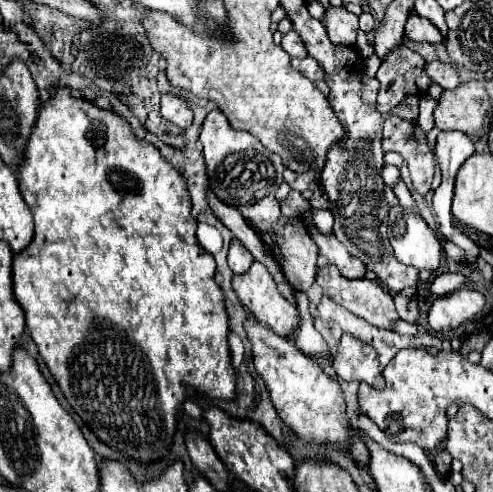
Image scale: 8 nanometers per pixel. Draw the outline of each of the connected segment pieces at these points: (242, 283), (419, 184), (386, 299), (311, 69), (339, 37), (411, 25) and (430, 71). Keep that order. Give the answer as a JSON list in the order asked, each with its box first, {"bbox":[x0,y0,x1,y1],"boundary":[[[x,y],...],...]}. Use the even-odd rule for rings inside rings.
[{"bbox":[232,263,300,335],"boundary":[[[252,263],[250,269],[244,273],[244,275],[236,275],[232,277],[232,287],[234,287],[234,293],[238,295],[238,299],[242,301],[242,305],[266,327],[270,327],[274,333],[278,335],[288,335],[298,323],[300,323],[300,317],[298,317],[298,311],[296,307],[292,307],[292,303],[288,303],[280,291],[276,291],[276,283],[272,279],[272,275],[268,273],[268,269],[260,263]]]},{"bbox":[382,117,434,195],"boundary":[[[388,117],[384,121],[382,149],[396,151],[404,157],[410,169],[412,189],[416,193],[426,195],[430,191],[434,175],[434,153],[426,145],[426,133],[420,131],[416,123]]]},{"bbox":[316,263,398,329],"boundary":[[[326,263],[324,267],[316,269],[316,283],[324,289],[324,295],[328,295],[336,303],[344,305],[348,311],[352,311],[354,315],[366,319],[368,323],[372,323],[376,327],[388,327],[390,329],[390,321],[398,319],[392,295],[382,291],[382,287],[378,283],[374,283],[374,281],[370,281],[366,277],[362,277],[362,279],[346,279],[332,263]]]},{"bbox":[292,57,324,81],"boundary":[[[304,57],[304,59],[292,59],[292,67],[296,71],[300,71],[304,77],[308,77],[310,81],[318,81],[324,79],[324,71],[320,67],[320,63],[312,57]]]},{"bbox":[324,7,358,45],"boundary":[[[328,7],[324,27],[332,43],[354,45],[358,33],[358,15],[354,15],[346,7]]]},{"bbox":[406,15,442,43],"boundary":[[[410,15],[406,21],[406,35],[412,41],[428,41],[428,43],[442,43],[442,33],[436,29],[434,23],[420,15]]]},{"bbox":[424,61,460,89],"boundary":[[[430,61],[430,63],[424,65],[424,71],[426,71],[426,75],[428,75],[434,83],[438,83],[442,89],[452,89],[452,87],[456,87],[456,83],[460,83],[458,71],[456,71],[452,65],[448,65],[448,63]]]}]

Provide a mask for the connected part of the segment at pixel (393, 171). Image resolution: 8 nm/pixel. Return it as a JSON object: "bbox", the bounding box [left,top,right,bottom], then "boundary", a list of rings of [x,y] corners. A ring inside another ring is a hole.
{"bbox":[382,165,400,187],"boundary":[[[386,165],[384,171],[382,171],[382,179],[384,179],[384,183],[388,187],[394,187],[400,181],[400,171],[396,167],[392,167],[392,165]]]}

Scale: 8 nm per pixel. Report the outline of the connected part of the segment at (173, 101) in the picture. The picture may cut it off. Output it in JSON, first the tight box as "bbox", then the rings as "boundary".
{"bbox":[160,95,192,129],"boundary":[[[162,95],[160,111],[162,111],[162,115],[168,121],[172,121],[180,129],[186,129],[186,127],[192,125],[192,111],[190,111],[190,107],[188,107],[188,103],[186,103],[184,97]]]}

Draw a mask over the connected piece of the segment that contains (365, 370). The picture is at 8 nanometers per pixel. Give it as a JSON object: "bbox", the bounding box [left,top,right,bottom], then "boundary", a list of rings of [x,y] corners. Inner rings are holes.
{"bbox":[332,335,384,389],"boundary":[[[342,335],[338,351],[334,353],[332,367],[336,375],[344,381],[366,381],[374,389],[384,387],[382,369],[376,359],[376,351],[370,347],[364,347],[358,339],[352,339],[350,335]]]}

